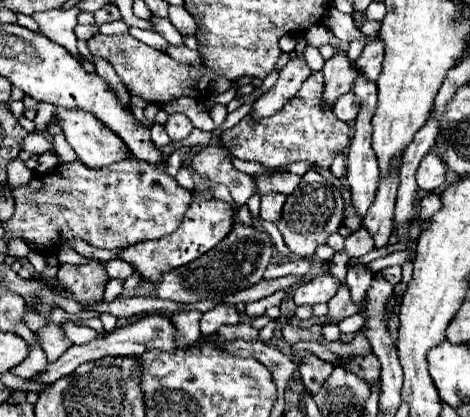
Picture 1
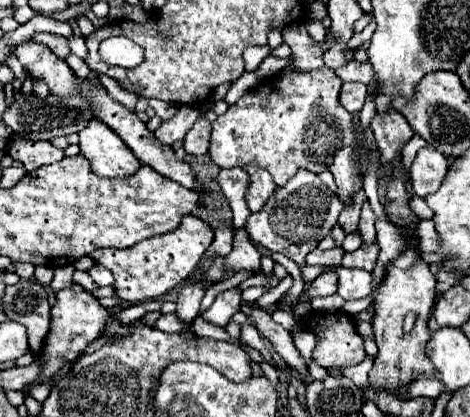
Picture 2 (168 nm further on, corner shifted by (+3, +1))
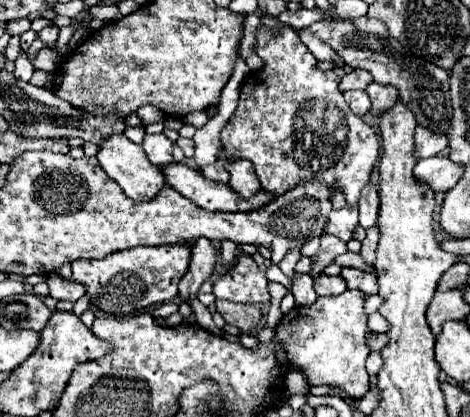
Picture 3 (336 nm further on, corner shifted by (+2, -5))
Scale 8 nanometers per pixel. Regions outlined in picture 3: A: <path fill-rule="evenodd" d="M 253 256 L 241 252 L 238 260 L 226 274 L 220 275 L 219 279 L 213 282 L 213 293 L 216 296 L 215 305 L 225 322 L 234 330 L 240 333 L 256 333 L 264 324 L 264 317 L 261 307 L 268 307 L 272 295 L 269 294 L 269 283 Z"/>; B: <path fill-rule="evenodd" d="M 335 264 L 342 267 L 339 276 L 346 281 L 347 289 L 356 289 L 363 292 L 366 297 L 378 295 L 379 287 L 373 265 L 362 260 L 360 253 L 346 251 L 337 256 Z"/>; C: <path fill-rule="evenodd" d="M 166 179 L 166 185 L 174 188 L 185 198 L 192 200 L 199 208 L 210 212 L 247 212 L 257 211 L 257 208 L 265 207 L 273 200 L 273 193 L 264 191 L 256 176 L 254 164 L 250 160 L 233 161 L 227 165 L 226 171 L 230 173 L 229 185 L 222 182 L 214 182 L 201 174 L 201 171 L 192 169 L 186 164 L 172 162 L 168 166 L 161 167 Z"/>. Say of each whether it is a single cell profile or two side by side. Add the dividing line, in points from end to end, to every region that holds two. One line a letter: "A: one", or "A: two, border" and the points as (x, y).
A: two, border (217, 299), (240, 302), (262, 306)
B: two, border (342, 267), (351, 266), (374, 273)
C: two, border (229, 184), (245, 199), (262, 190)

